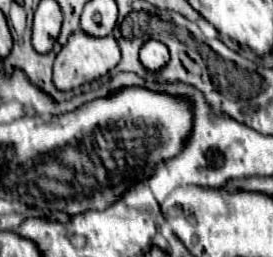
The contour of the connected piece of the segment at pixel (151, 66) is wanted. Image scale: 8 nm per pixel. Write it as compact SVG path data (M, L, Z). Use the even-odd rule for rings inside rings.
M149 40L141 46L139 60L147 72L159 72L169 62L169 50L165 48L165 44L157 40Z

